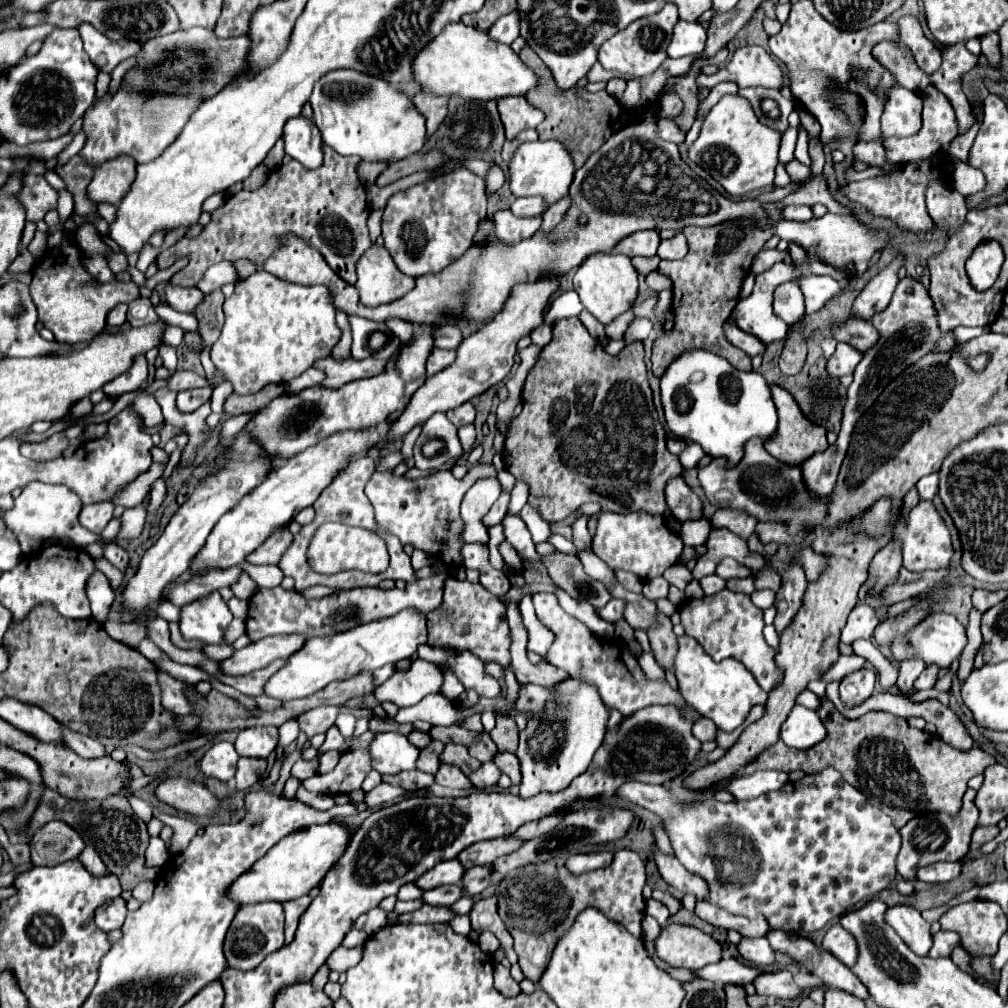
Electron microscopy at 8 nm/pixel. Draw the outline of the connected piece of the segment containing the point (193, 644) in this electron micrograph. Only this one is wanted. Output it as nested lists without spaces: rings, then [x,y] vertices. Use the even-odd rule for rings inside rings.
[[[169,622],[170,637],[172,642],[181,649],[198,649],[201,650],[205,643],[201,641],[186,641],[180,633],[179,625],[176,622]]]

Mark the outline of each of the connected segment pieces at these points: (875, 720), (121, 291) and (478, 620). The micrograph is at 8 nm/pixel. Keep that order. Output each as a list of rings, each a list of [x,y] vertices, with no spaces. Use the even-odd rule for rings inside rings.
[[[824,699],[824,707],[820,707],[818,715],[828,727],[828,739],[824,739],[824,743],[810,749],[794,749],[778,741],[756,761],[746,765],[746,775],[764,769],[802,769],[806,773],[818,773],[832,767],[840,771],[852,787],[868,795],[870,803],[880,807],[896,823],[896,827],[902,829],[910,819],[930,811],[944,811],[952,817],[958,815],[968,781],[998,761],[978,745],[970,751],[958,751],[944,743],[936,733],[914,729],[906,719],[892,713],[870,711],[860,719],[846,719],[832,701]]]
[[[68,241],[60,249],[48,251],[44,259],[38,263],[38,267],[34,267],[32,271],[34,277],[30,283],[30,291],[38,307],[38,319],[44,323],[44,327],[48,327],[56,335],[56,341],[62,341],[62,343],[90,341],[96,335],[100,335],[106,323],[106,315],[118,303],[128,305],[140,297],[140,287],[134,281],[128,281],[128,283],[112,281],[112,283],[100,283],[98,287],[94,287],[92,275],[88,275],[82,267],[80,249],[70,245]]]
[[[446,577],[444,581],[444,603],[440,609],[428,615],[428,645],[468,649],[482,661],[496,661],[506,667],[506,691],[516,695],[518,681],[508,669],[510,663],[510,631],[506,619],[506,605],[488,593],[480,583],[458,581],[456,577]]]

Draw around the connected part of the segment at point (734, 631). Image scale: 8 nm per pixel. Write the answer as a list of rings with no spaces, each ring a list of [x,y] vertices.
[[[722,589],[720,593],[714,593],[710,597],[688,599],[684,605],[680,605],[678,611],[686,633],[694,637],[714,661],[722,661],[726,657],[742,661],[754,673],[758,685],[764,691],[770,691],[780,681],[782,673],[774,663],[776,651],[764,641],[762,611],[754,607],[750,595]]]

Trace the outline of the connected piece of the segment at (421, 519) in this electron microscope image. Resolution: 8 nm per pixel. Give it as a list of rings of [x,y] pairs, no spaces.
[[[476,465],[468,469],[464,479],[456,479],[450,471],[440,471],[432,477],[410,481],[404,477],[394,477],[392,471],[384,471],[372,475],[372,479],[366,485],[366,497],[374,507],[378,527],[396,535],[402,541],[402,545],[412,543],[416,549],[422,549],[448,565],[462,565],[460,501],[464,493],[474,485],[474,481],[492,475],[496,475],[494,465]]]

